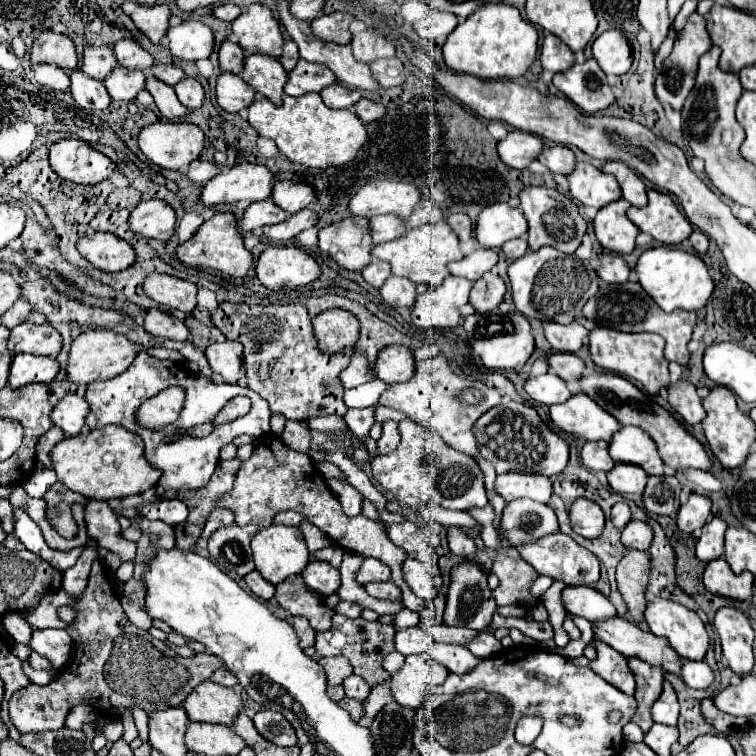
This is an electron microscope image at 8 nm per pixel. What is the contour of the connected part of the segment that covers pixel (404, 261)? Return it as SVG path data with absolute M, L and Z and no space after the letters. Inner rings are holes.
M445 221L425 223L421 227L407 231L407 235L403 235L399 239L375 245L371 255L381 259L381 261L391 263L393 275L407 277L411 283L423 283L423 285L429 285L429 287L441 285L443 279L449 275L447 263L459 261L463 257L463 253L459 249L459 239Z

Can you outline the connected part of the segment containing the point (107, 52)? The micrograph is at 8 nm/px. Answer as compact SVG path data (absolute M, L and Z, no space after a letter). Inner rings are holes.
M103 45L103 47L87 47L83 51L83 65L81 71L87 73L93 79L103 81L107 73L111 73L117 67L117 59L113 55L113 49Z

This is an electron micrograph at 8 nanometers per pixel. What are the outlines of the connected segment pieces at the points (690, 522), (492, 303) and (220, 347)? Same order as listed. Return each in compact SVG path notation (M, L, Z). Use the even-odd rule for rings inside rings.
M691 493L687 497L687 501L679 507L677 527L683 533L695 533L697 529L701 529L705 525L709 513L711 513L711 499Z
M485 273L481 279L477 279L473 283L469 303L479 313L485 313L485 311L491 311L493 307L497 307L503 301L503 295L505 295L503 279L495 273Z
M223 341L213 343L205 351L209 365L213 373L221 375L225 383L237 383L245 371L243 371L243 345L239 341Z

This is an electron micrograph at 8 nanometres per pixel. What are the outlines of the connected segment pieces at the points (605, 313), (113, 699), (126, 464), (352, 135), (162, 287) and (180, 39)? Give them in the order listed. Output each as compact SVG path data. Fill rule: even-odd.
M627 281L621 285L603 285L599 293L587 301L583 307L583 317L593 319L595 325L599 327L609 327L615 331L627 331L627 333L637 333L637 331L653 331L665 339L665 359L667 361L677 361L679 365L685 365L689 361L689 351L687 343L691 339L691 333L697 325L697 317L693 311L671 311L665 313L655 305L655 301L641 289L639 283Z
M99 559L93 561L85 593L79 599L69 597L65 591L49 595L47 615L57 615L57 625L71 635L75 643L75 657L51 683L31 683L11 697L9 717L21 733L61 729L67 713L75 705L89 705L99 717L107 719L121 719L127 709L133 711L135 707L143 709L147 715L159 709L181 707L187 695L223 665L219 657L209 653L179 657L179 653L167 647L163 641L153 639L143 629L137 629L123 613L123 607L109 585L107 569ZM61 607L71 607L77 613L73 623L59 619Z
M107 425L103 429L87 431L87 433L83 431L75 437L67 437L59 441L51 451L51 461L53 461L53 471L57 473L57 479L67 489L97 501L139 495L151 489L161 477L161 471L153 469L143 457L141 437L117 425Z
M307 93L301 97L285 97L281 107L275 107L269 99L259 97L249 105L249 125L261 135L277 141L279 151L293 163L327 169L341 167L355 159L357 151L367 141L367 131L361 119L349 109L329 109L319 93Z
M153 273L143 283L143 289L159 305L179 309L183 313L191 313L197 305L197 299L195 299L197 287L189 281L183 281L183 279L177 279L171 275Z
M183 21L169 27L167 41L173 57L183 61L207 59L213 51L213 33L201 21Z

